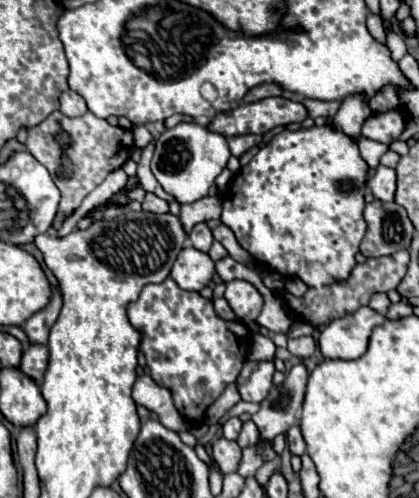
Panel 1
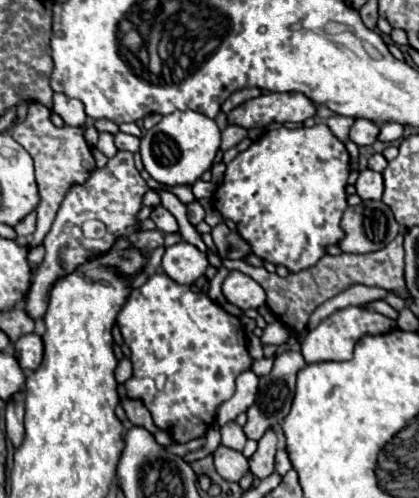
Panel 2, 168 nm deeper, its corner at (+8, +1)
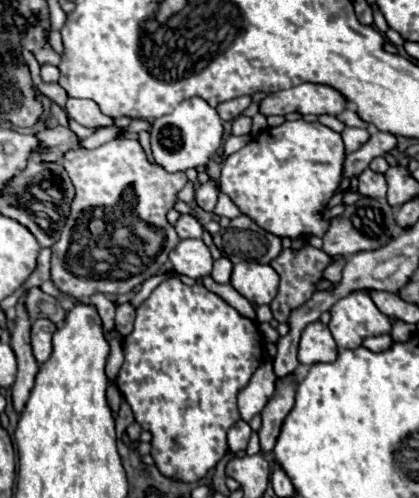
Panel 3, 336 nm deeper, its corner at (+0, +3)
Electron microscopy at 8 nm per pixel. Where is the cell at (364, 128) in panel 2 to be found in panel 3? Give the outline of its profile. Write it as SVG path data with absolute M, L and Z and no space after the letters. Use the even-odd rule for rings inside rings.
M344 128L342 138L346 144L346 152L354 152L354 150L360 150L368 142L370 132L366 128Z

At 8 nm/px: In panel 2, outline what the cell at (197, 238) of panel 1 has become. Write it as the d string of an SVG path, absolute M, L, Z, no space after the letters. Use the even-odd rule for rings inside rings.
M198 200L190 202L190 204L186 206L186 210L188 210L188 220L190 220L192 226L198 226L198 222L204 220L204 208L202 208L202 204L200 204Z

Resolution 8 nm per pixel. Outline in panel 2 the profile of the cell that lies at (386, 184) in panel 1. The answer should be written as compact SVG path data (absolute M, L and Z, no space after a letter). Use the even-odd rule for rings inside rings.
M362 170L358 180L356 180L356 194L362 200L380 200L382 198L382 174L374 172L374 170Z

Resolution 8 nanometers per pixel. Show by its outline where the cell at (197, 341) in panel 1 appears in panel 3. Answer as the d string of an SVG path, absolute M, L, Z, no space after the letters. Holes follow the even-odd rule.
M172 276L162 280L148 300L136 308L134 330L124 338L124 356L118 388L132 406L136 422L152 432L152 458L158 470L184 482L200 480L226 456L226 432L240 420L236 394L262 364L264 346L258 326L202 284L188 286Z

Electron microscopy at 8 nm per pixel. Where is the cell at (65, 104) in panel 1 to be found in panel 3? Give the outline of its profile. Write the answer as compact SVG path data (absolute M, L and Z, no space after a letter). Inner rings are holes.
M68 98L66 110L70 118L74 118L78 124L86 128L100 128L100 126L110 126L114 124L112 118L104 116L94 100L78 100L78 98Z

